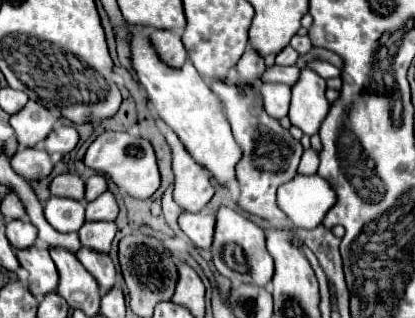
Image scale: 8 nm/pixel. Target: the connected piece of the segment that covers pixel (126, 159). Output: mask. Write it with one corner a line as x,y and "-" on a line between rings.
105,131
101,133
85,153
85,165
105,177
109,177
121,193
135,199
149,199
159,187
159,169
155,161
155,151
147,139
133,137
129,133

